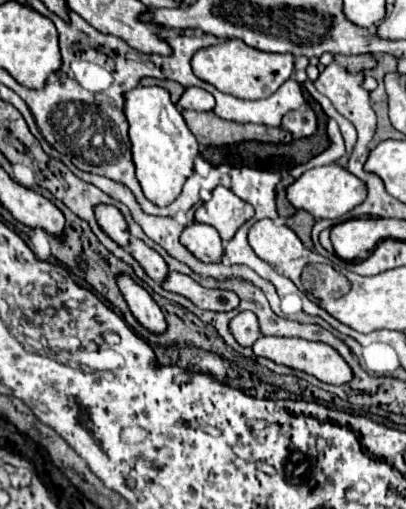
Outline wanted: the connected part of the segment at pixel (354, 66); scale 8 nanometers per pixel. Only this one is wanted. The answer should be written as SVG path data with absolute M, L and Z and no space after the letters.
M336 54L334 58L336 60L342 58L344 60L344 68L350 74L360 74L360 72L366 72L366 70L372 70L372 68L378 66L376 58L372 54L358 54L358 56L340 56L340 54Z

